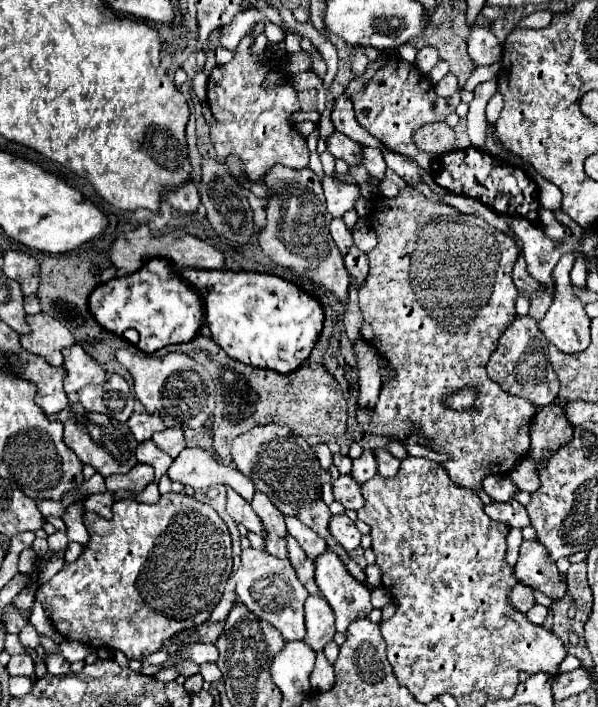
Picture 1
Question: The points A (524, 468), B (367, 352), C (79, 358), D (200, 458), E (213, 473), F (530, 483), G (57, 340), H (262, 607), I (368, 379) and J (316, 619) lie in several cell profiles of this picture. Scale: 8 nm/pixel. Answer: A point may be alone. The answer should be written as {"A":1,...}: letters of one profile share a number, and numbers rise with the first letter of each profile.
{"A":1,"B":2,"C":3,"D":4,"E":4,"F":1,"G":5,"H":6,"I":2,"J":7}

